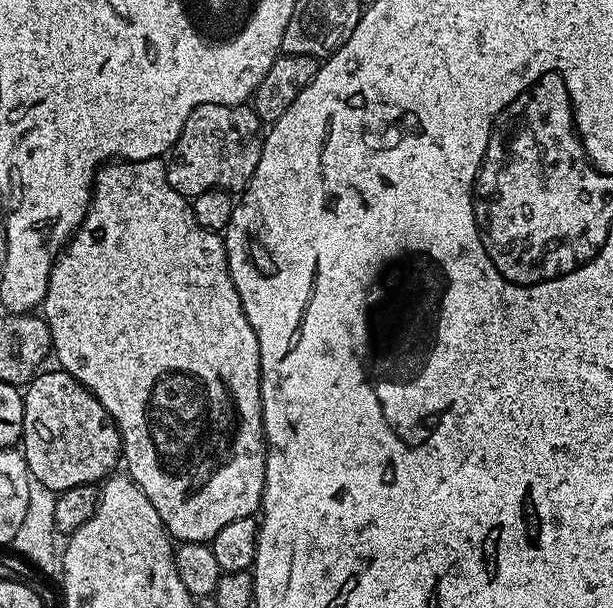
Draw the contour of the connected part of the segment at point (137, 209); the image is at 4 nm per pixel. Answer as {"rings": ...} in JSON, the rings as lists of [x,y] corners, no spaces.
{"rings":[[[160,158],[137,162],[113,160],[96,171],[92,200],[86,216],[74,237],[61,250],[50,272],[50,284],[42,303],[42,317],[52,333],[52,348],[54,358],[60,361],[57,362],[59,369],[77,378],[116,421],[120,430],[122,462],[125,467],[128,465],[127,477],[133,478],[138,488],[146,492],[150,504],[154,504],[158,516],[164,521],[164,527],[177,543],[211,543],[212,538],[218,536],[218,532],[222,532],[226,524],[230,524],[230,520],[253,517],[261,509],[268,448],[260,399],[258,336],[246,316],[234,280],[230,276],[228,249],[224,246],[223,237],[198,222],[189,199],[170,184],[167,165]]]}

